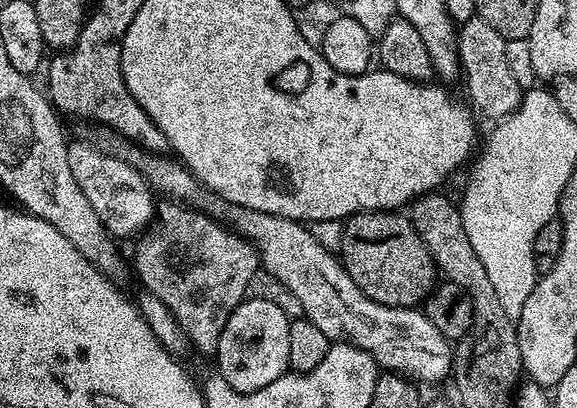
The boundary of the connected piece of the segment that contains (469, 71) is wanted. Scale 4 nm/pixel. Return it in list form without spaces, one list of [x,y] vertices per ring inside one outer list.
[[[478,17],[470,19],[468,23],[462,24],[462,26],[458,28],[457,34],[459,37],[459,61],[461,64],[461,83],[464,83],[464,85],[467,86],[467,95],[469,98],[471,98],[472,103],[470,103],[470,106],[474,108],[476,112],[478,112],[477,110],[479,110],[481,114],[488,115],[488,117],[491,118],[491,121],[498,121],[500,119],[503,119],[507,115],[512,115],[512,113],[514,113],[515,110],[518,109],[519,102],[523,100],[524,88],[522,86],[519,87],[519,79],[517,76],[515,76],[515,71],[513,68],[511,68],[510,61],[507,60],[507,47],[509,47],[508,40],[503,39],[501,37],[501,33],[497,33],[497,29],[493,29],[493,25],[489,25],[489,21],[485,21],[484,19],[480,19]]]

